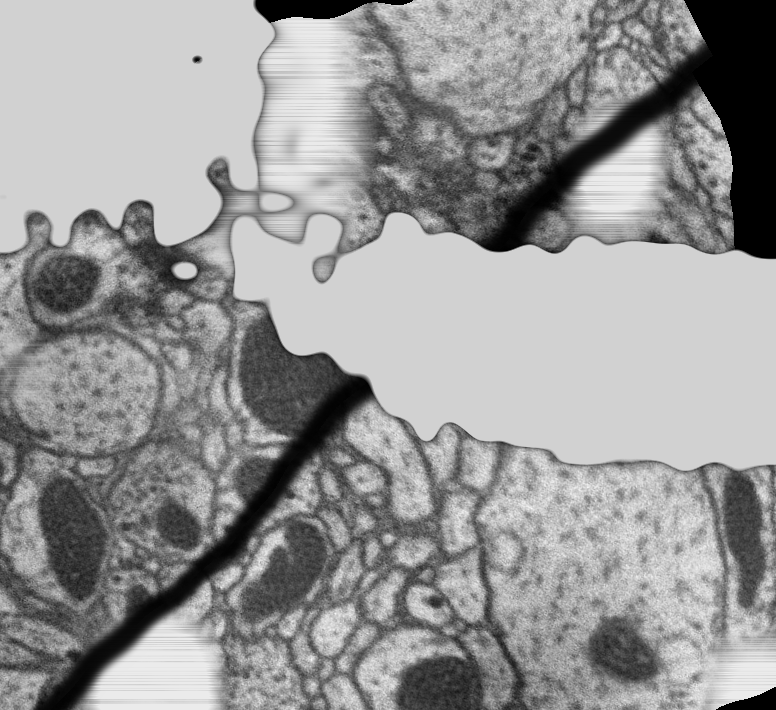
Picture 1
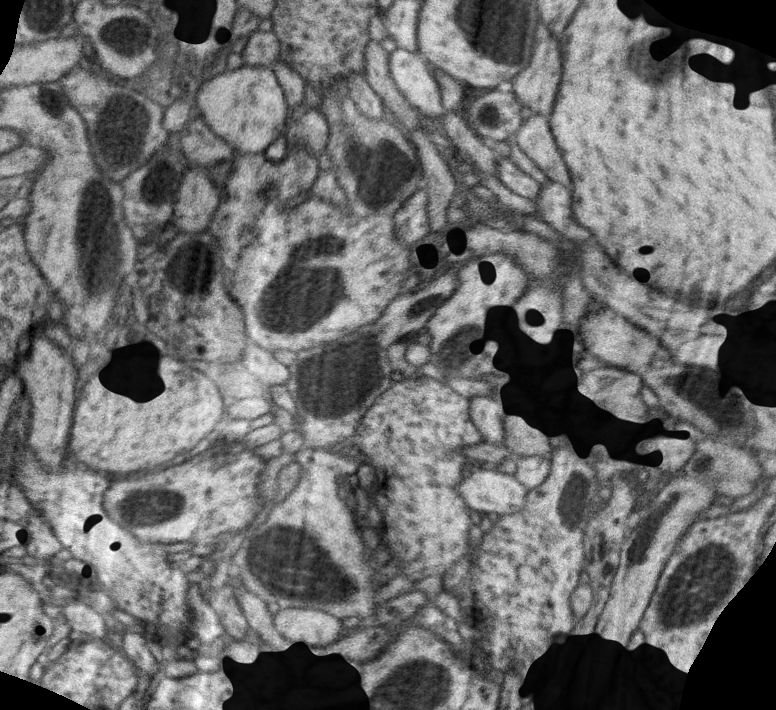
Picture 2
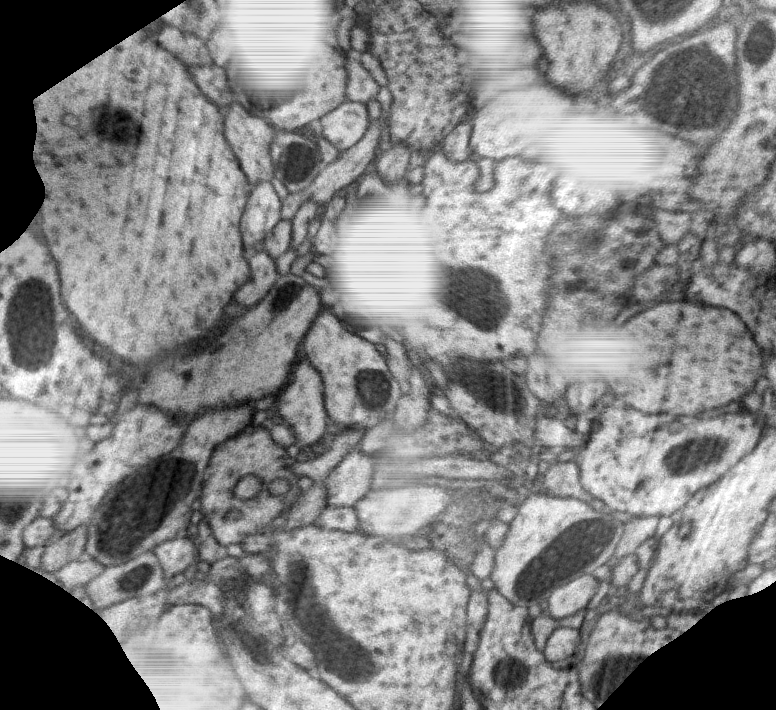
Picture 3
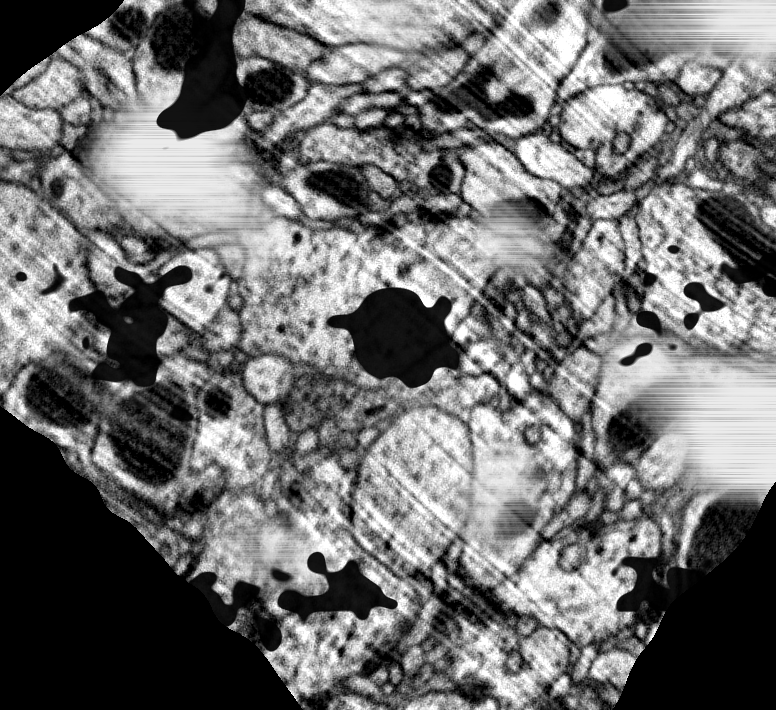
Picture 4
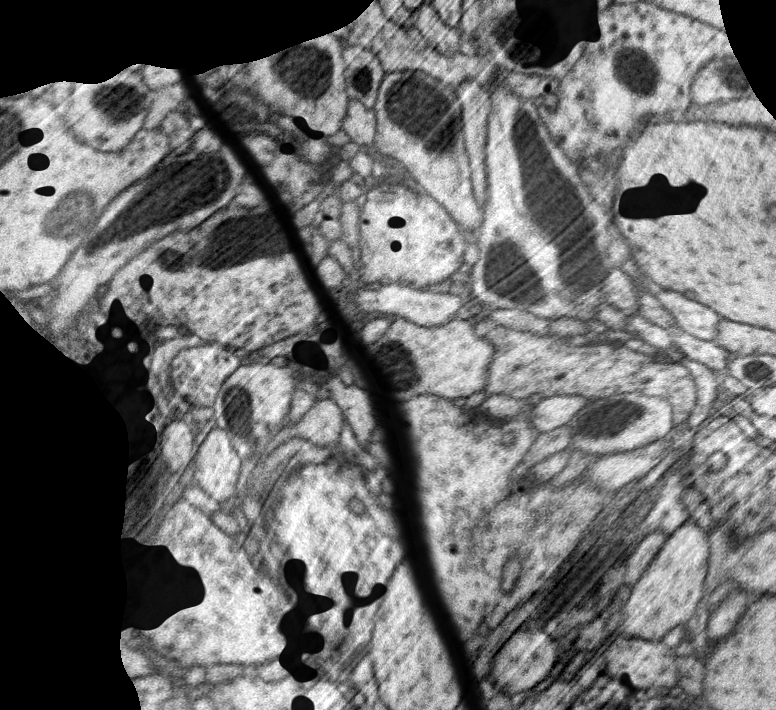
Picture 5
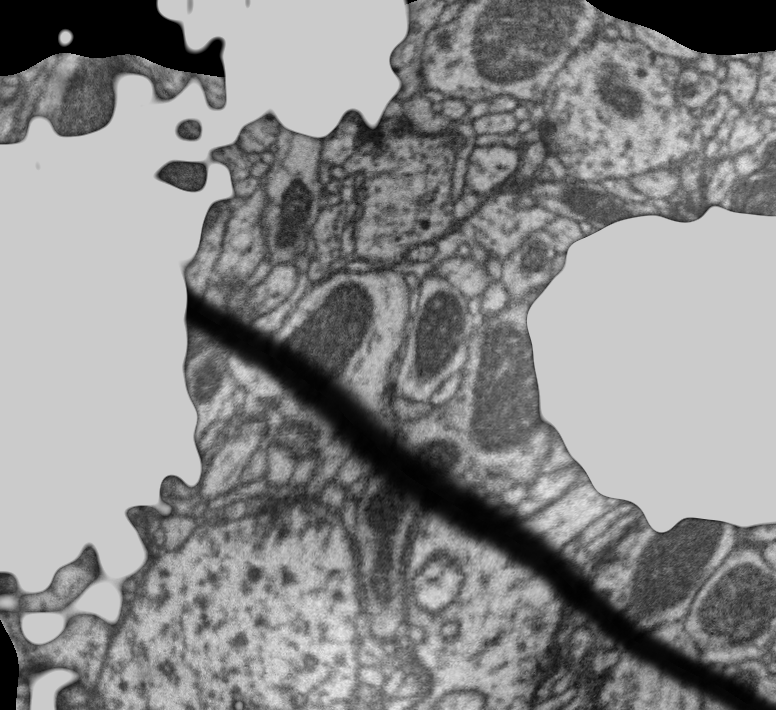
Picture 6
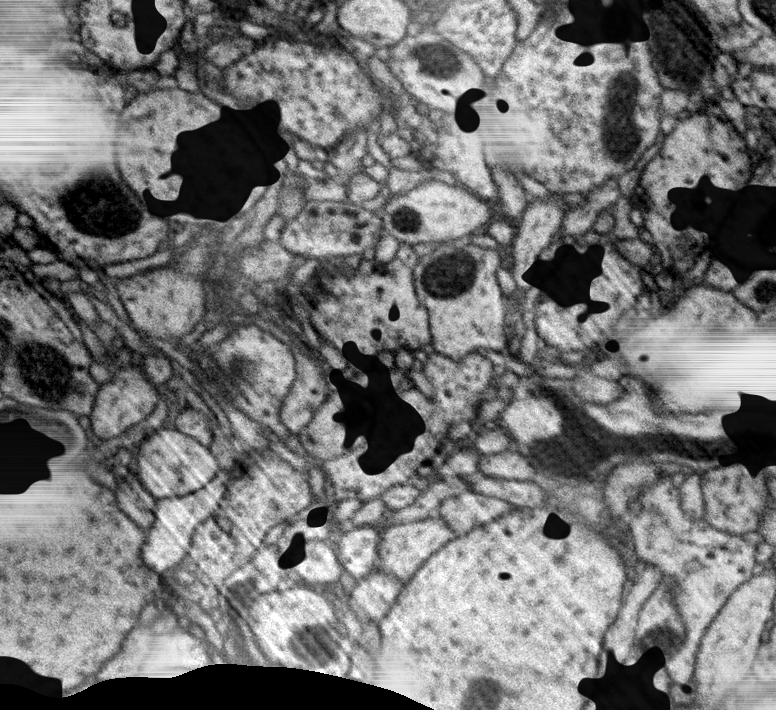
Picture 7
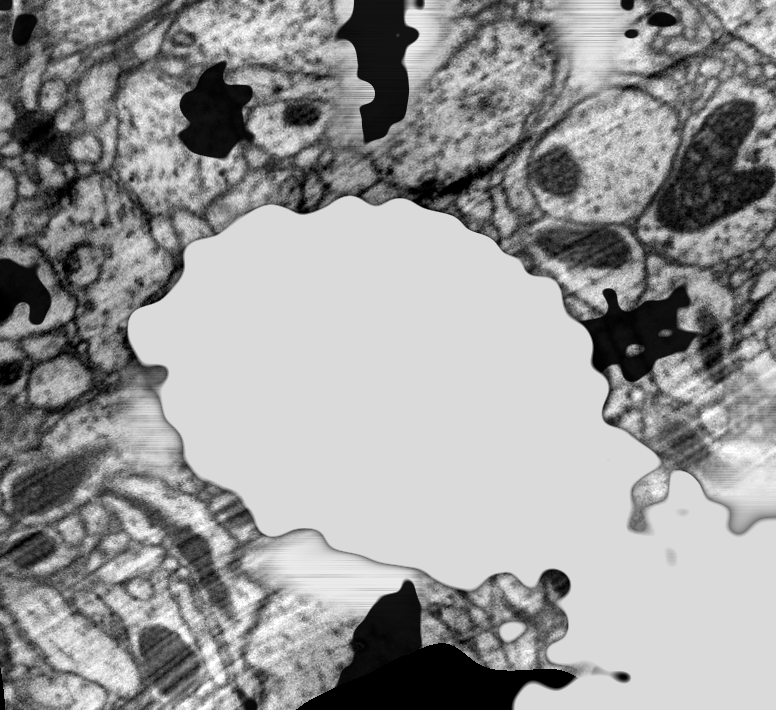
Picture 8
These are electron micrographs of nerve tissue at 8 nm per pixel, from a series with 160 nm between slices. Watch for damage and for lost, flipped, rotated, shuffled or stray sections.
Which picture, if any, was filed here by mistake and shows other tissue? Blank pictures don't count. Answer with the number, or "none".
6

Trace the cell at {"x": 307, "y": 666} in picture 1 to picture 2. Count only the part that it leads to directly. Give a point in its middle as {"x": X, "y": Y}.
{"x": 378, "y": 76}

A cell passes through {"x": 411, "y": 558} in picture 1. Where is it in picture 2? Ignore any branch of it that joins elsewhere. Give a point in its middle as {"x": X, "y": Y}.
{"x": 517, "y": 181}

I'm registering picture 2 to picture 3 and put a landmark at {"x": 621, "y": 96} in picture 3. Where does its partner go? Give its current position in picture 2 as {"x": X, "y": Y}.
{"x": 172, "y": 125}

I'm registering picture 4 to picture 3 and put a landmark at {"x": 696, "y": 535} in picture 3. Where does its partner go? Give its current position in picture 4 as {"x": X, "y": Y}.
{"x": 574, "y": 569}

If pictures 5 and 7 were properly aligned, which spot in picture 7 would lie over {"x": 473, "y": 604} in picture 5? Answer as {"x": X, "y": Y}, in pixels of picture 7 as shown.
{"x": 219, "y": 287}

